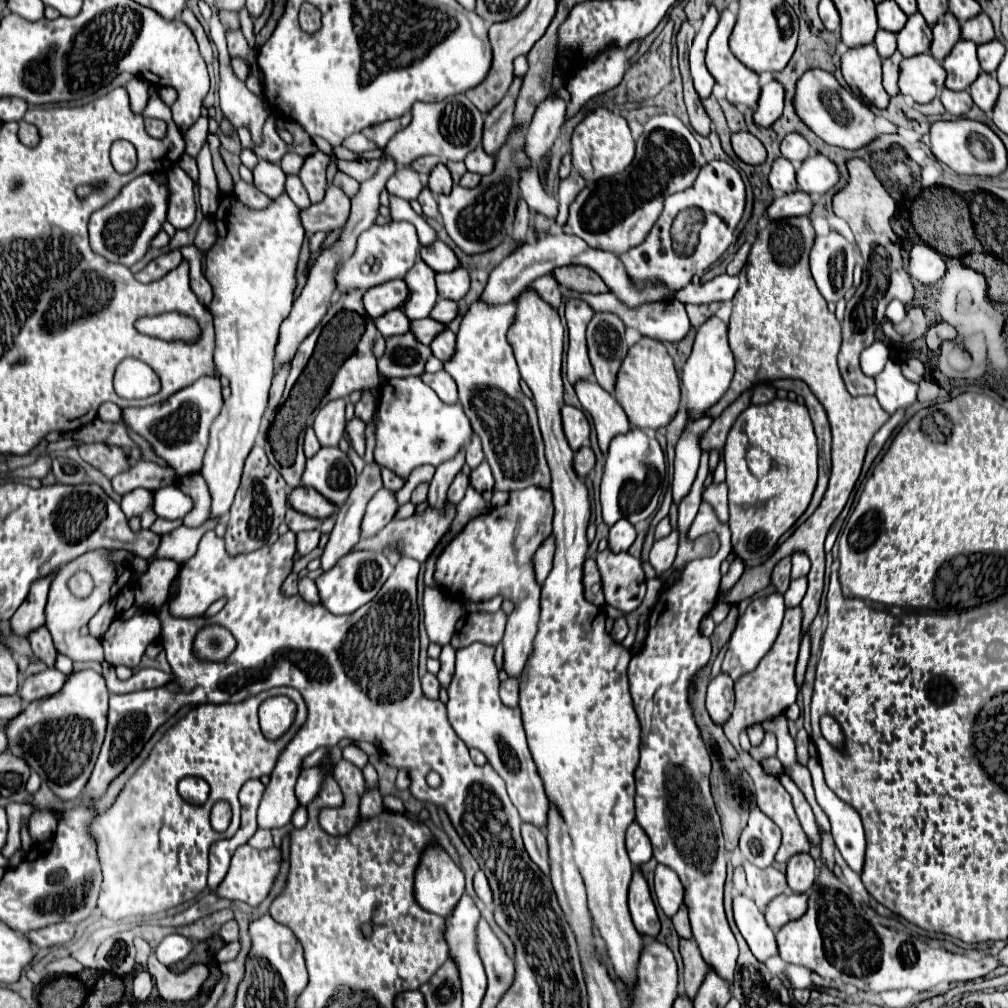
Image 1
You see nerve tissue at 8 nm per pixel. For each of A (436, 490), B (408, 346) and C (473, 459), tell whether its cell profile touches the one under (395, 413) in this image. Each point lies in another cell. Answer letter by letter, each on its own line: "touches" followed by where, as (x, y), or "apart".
A: touches (450, 459)
B: touches (403, 377)
C: touches (468, 442)

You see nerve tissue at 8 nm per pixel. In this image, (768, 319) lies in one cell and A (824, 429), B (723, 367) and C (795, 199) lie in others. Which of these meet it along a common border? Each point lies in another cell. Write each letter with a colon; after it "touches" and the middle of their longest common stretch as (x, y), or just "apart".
A: touches (829, 475)
B: touches (733, 369)
C: touches (787, 217)

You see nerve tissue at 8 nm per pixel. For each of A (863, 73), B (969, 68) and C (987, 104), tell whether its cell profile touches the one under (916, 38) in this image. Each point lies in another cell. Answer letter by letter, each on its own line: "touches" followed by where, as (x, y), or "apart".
A: apart
B: apart
C: apart

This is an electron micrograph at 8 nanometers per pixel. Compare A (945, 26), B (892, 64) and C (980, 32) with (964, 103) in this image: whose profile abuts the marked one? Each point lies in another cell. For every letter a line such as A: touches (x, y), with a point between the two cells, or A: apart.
A: apart
B: apart
C: apart

